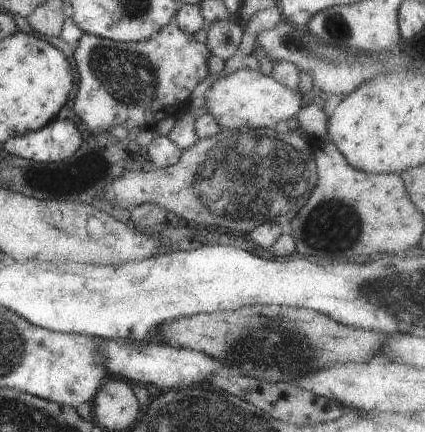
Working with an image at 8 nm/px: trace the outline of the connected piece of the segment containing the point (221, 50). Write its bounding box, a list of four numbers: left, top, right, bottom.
[205,16,244,61]

